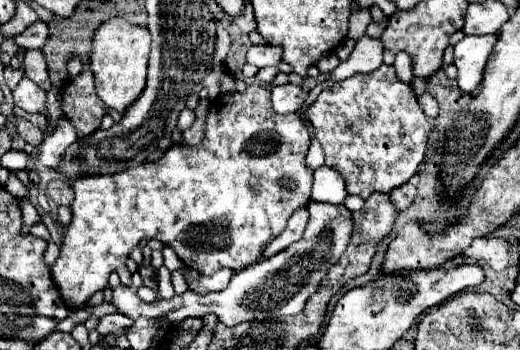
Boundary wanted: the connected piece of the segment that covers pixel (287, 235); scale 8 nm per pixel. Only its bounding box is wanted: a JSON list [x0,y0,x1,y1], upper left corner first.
[262,208,308,258]

